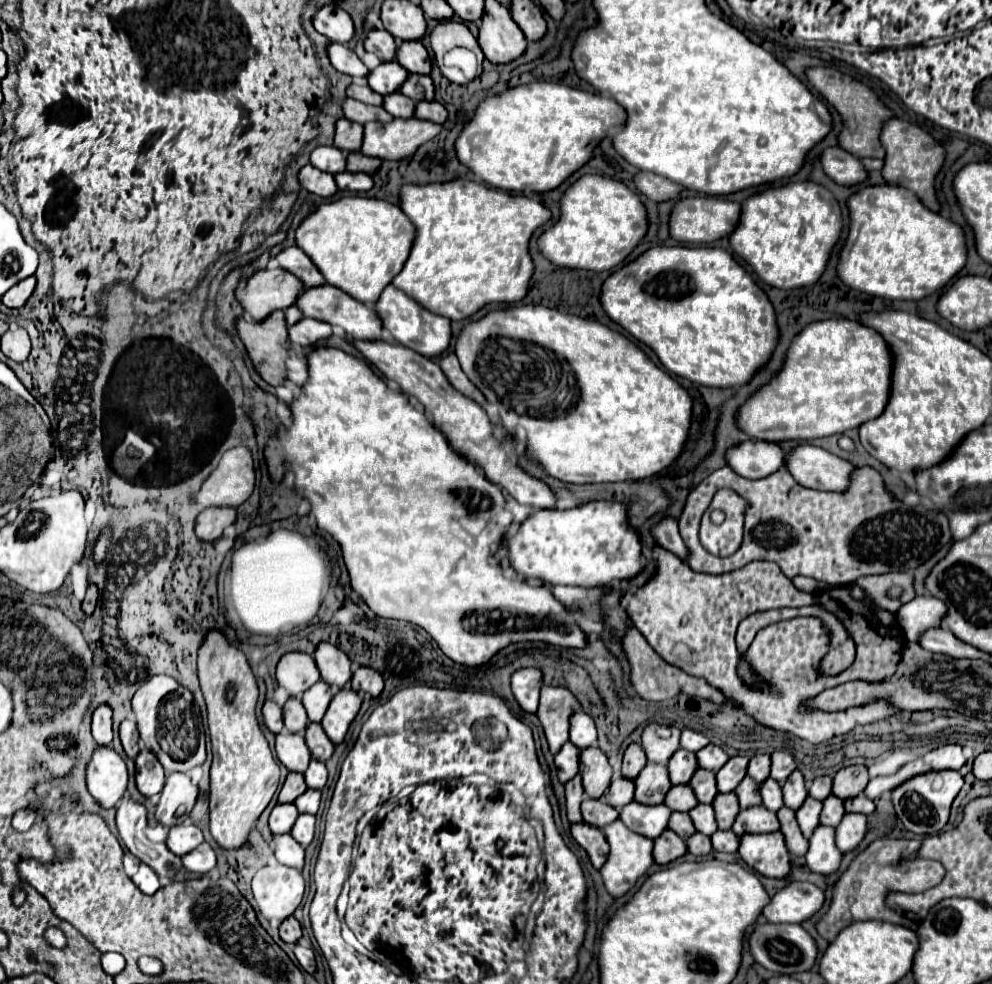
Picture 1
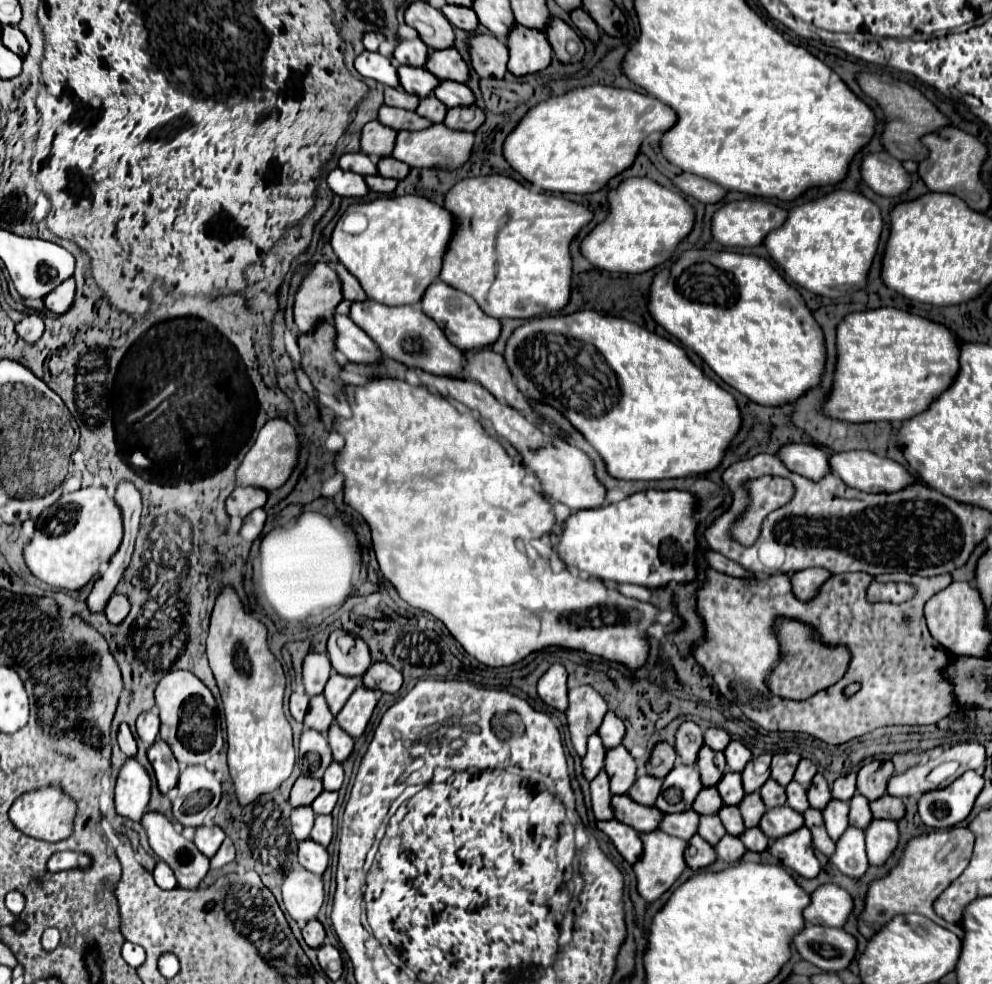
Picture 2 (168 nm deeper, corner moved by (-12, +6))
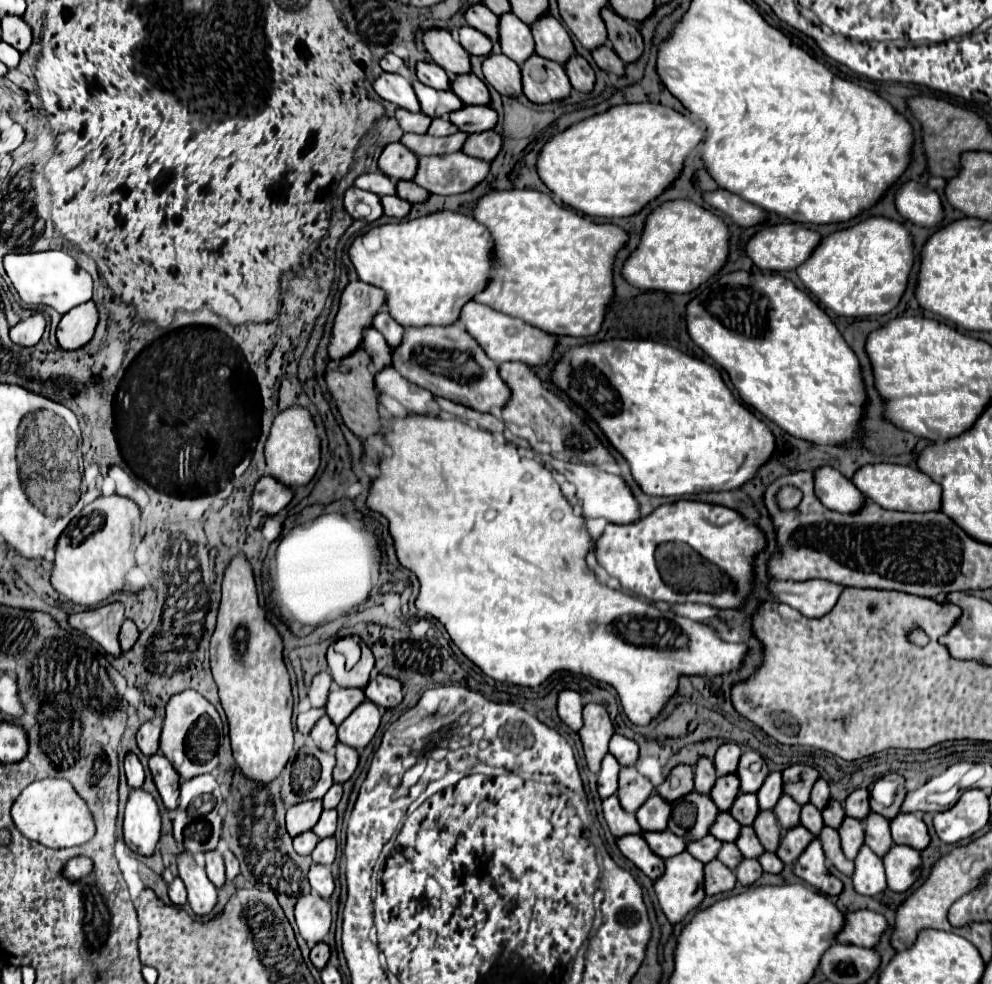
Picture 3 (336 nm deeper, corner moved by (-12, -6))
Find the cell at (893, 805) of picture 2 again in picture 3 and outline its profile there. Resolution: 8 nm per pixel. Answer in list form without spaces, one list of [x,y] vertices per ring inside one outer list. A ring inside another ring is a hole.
[[[899,814],[895,820],[891,820],[891,834],[895,844],[905,844],[915,850],[925,850],[931,842],[929,830],[921,816],[917,814]]]

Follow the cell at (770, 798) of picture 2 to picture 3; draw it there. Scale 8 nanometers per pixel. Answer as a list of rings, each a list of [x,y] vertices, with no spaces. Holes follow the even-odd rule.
[[[783,794],[781,800],[779,800],[779,804],[775,806],[773,812],[777,814],[777,818],[779,818],[779,826],[781,826],[783,830],[791,830],[791,828],[799,826],[801,806],[799,806],[791,796]]]

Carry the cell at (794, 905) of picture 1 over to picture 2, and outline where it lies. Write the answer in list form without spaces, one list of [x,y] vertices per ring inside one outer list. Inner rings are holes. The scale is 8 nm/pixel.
[[[821,884],[809,898],[809,906],[803,910],[805,924],[841,928],[853,908],[851,896],[837,884]]]

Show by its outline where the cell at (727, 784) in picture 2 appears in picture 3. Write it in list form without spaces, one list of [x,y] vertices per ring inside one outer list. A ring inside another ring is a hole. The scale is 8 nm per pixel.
[[[739,794],[731,808],[731,816],[735,820],[739,820],[739,824],[743,824],[743,826],[751,826],[755,822],[757,814],[759,814],[757,794]]]

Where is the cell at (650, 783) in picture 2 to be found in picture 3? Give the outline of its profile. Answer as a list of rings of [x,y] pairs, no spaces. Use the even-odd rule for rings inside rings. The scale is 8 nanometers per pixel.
[[[659,794],[651,796],[643,808],[635,814],[643,832],[665,832],[667,830],[667,820],[671,814],[671,804],[665,802]]]

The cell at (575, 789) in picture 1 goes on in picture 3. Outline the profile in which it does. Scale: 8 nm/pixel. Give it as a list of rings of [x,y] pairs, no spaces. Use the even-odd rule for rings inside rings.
[[[617,796],[603,800],[603,812],[605,812],[605,820],[607,820],[613,836],[621,838],[621,836],[627,836],[627,834],[641,834],[643,832],[637,818],[621,808]]]

